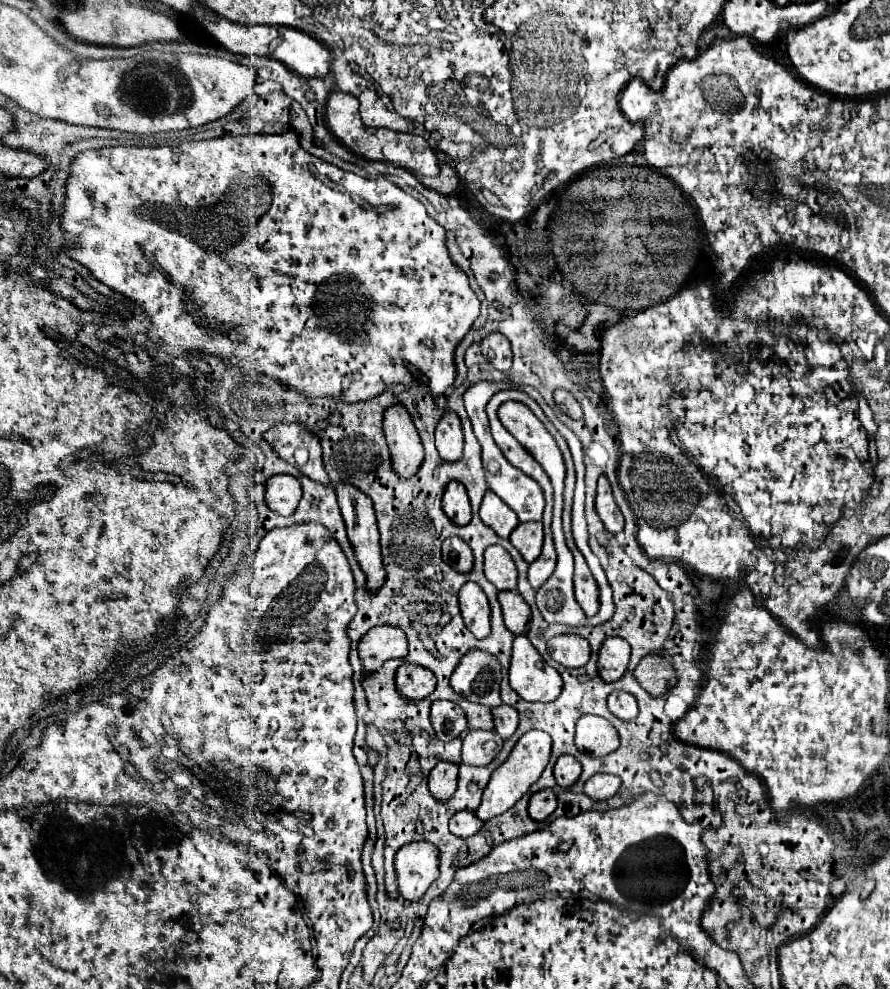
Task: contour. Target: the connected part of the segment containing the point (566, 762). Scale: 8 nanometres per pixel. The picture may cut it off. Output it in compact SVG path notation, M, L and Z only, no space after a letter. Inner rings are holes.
M560 756L558 762L556 762L556 768L554 768L556 784L562 790L568 790L572 784L576 784L580 772L582 772L582 766L580 766L580 762L576 758L572 758L572 756Z

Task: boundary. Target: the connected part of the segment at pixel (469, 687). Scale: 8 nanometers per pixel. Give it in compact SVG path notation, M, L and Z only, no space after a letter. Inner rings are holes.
M474 650L460 660L450 678L450 686L468 702L496 708L502 704L500 680L502 674L498 660L486 652Z

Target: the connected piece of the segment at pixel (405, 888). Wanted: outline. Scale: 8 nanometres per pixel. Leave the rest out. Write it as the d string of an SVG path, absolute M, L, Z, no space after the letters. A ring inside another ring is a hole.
M412 842L394 858L398 894L406 902L418 902L428 886L438 878L438 852L428 842Z

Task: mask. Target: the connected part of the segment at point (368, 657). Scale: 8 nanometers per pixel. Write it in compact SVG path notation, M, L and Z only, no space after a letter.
M376 626L362 636L358 644L358 654L364 666L364 676L378 670L386 660L400 658L408 654L408 642L404 634L392 626Z

